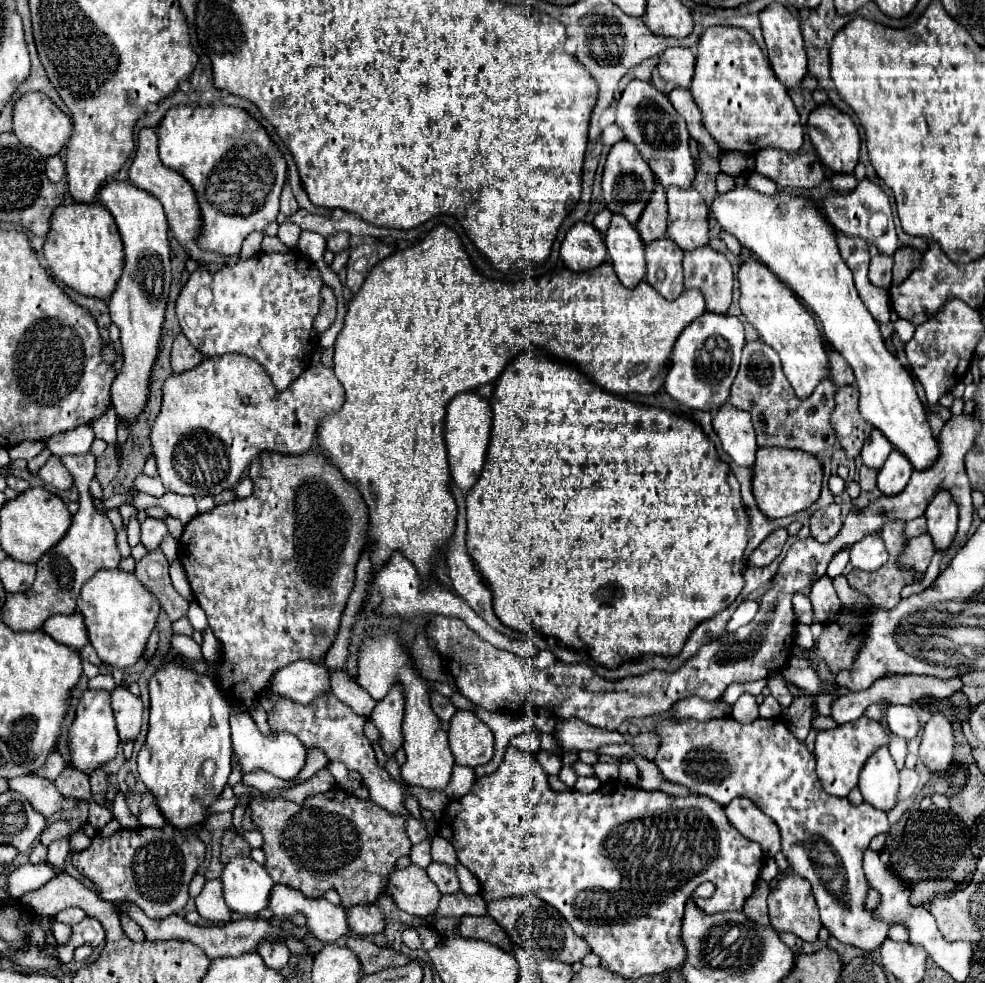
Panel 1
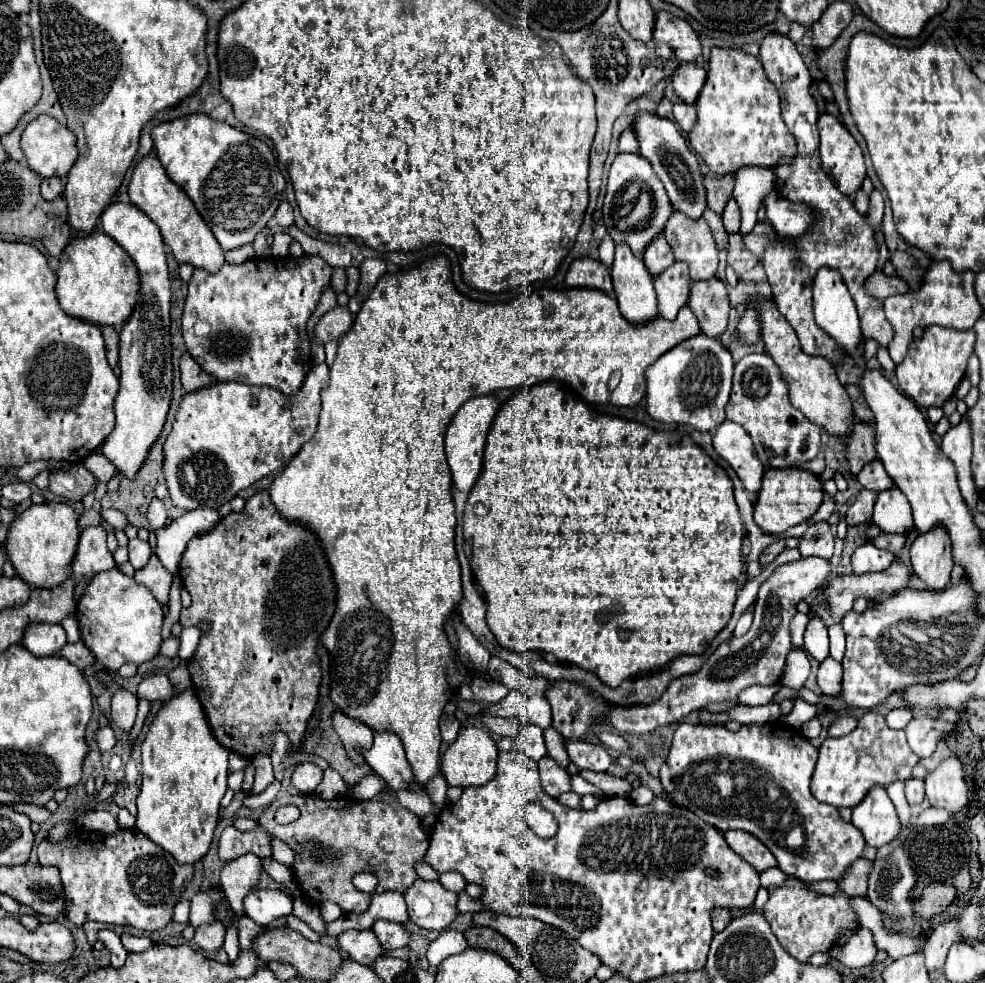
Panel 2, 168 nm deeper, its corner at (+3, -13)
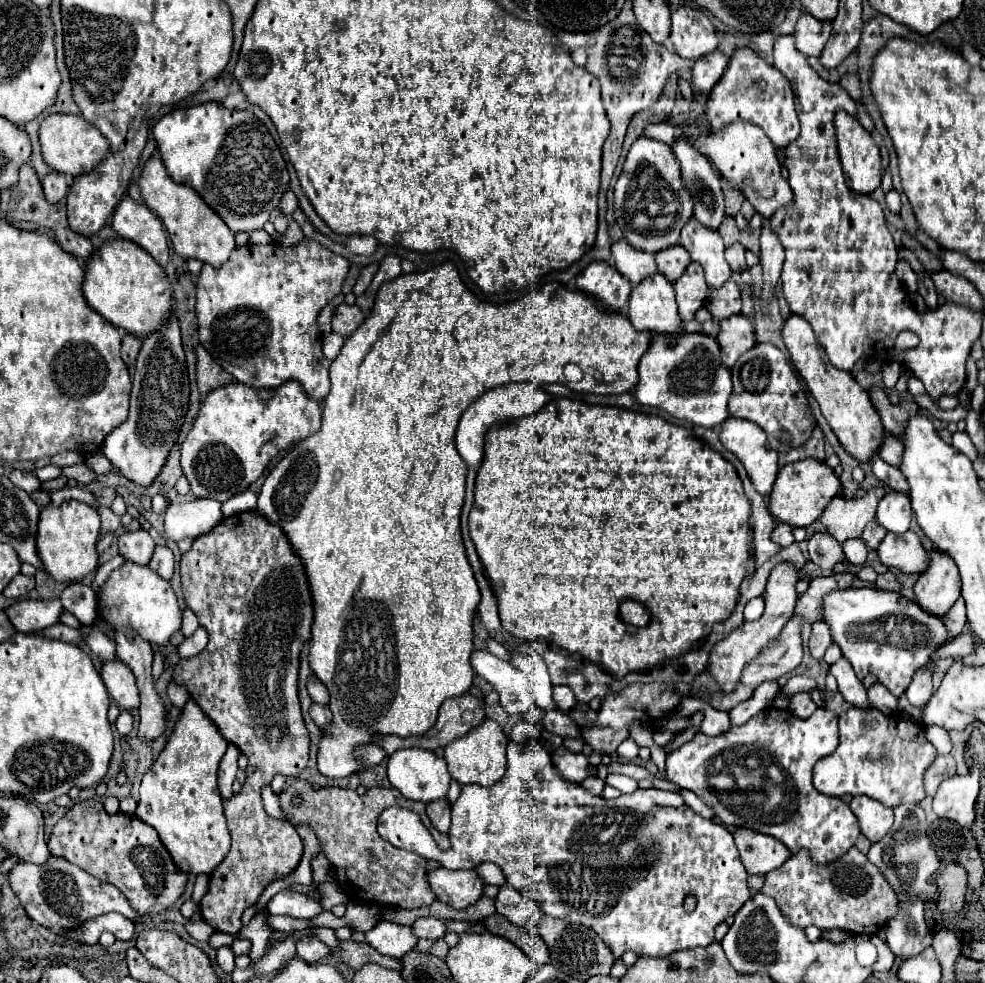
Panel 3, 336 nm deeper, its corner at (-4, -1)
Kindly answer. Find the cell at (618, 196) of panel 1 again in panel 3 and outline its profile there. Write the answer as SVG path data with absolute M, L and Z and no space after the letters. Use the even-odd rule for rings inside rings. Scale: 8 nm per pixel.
M638 137L626 155L622 175L618 177L618 183L614 187L616 223L624 231L626 241L634 249L646 253L656 253L660 249L676 245L684 221L688 221L694 211L692 197L680 179L680 165L670 151L672 149L666 143Z

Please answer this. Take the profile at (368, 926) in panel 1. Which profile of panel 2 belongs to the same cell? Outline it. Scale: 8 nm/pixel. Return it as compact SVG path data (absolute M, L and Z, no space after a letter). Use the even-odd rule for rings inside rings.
M375 921L373 923L373 933L377 935L377 939L381 941L381 945L391 951L391 949L401 949L401 947L407 947L409 941L411 941L411 935L409 931L399 925L399 923L393 923L393 921Z

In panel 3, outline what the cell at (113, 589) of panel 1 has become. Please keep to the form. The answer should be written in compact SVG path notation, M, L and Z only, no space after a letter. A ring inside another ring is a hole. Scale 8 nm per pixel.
M130 561L112 571L112 575L98 593L96 605L98 605L98 615L114 631L132 629L144 641L154 645L166 645L172 633L176 633L182 623L182 611L178 607L170 583L158 577L150 567L140 567Z

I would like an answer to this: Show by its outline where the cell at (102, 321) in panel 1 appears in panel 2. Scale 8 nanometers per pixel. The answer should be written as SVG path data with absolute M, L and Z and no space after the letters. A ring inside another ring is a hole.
M101 327L101 331L103 331L105 345L107 345L109 365L115 369L119 365L119 333L115 327Z

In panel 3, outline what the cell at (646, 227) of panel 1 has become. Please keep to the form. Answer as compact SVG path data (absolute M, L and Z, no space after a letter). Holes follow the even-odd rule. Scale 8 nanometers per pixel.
M672 245L672 247L666 247L660 253L656 253L658 271L668 281L676 281L680 277L680 273L684 273L688 263L690 263L690 255L682 245Z

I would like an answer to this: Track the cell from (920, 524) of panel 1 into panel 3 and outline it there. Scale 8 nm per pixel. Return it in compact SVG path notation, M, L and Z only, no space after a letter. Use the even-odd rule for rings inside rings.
M870 521L870 523L866 525L864 533L862 533L862 539L866 541L868 547L876 549L876 545L880 545L880 541L884 539L886 533L888 533L888 531L886 531L882 525L878 525L878 521Z

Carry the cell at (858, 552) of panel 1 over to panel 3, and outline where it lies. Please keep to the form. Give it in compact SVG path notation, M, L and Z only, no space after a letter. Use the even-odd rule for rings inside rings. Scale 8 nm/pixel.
M912 531L912 541L896 533L888 533L876 549L882 565L902 569L904 573L920 573L928 567L928 551L922 547L918 535Z

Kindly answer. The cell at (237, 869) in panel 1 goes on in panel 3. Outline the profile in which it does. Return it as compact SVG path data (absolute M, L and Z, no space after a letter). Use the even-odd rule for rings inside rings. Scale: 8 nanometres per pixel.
M286 889L276 893L268 905L266 911L270 915L292 915L292 917L302 917L302 919L310 919L314 915L318 915L322 911L320 903L294 891L294 889Z

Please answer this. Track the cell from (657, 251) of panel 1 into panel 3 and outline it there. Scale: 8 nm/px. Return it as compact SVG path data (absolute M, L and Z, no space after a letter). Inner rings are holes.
M690 263L682 277L674 281L674 291L676 291L676 303L678 303L678 313L682 321L694 319L694 313L704 305L708 285L704 281L704 271L700 269L700 263Z

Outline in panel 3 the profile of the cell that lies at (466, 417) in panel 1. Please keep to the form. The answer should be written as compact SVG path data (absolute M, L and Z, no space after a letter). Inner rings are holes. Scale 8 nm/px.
M534 383L500 385L500 387L494 387L486 393L482 393L478 399L474 399L468 405L468 409L464 411L464 415L460 417L460 423L458 423L458 429L456 429L456 439L454 439L456 449L458 449L460 457L464 459L464 463L468 467L480 467L482 453L484 453L484 435L494 421L500 421L500 419L506 419L506 417L532 415L532 413L540 411L546 401L550 401L550 395L546 391L542 391L540 387L536 387Z

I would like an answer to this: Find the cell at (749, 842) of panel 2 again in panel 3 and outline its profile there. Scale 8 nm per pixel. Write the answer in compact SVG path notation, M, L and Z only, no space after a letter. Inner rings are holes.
M738 827L734 831L734 841L740 859L750 875L766 875L790 857L788 849L784 849L780 841L746 827Z

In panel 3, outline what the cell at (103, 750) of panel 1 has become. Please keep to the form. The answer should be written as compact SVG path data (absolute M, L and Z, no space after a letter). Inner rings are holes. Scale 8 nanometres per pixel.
M120 711L120 715L118 715L114 725L116 725L120 735L128 735L132 731L132 715L128 711Z

